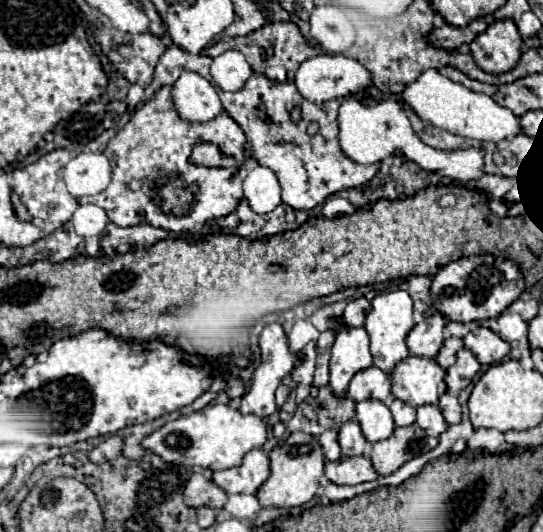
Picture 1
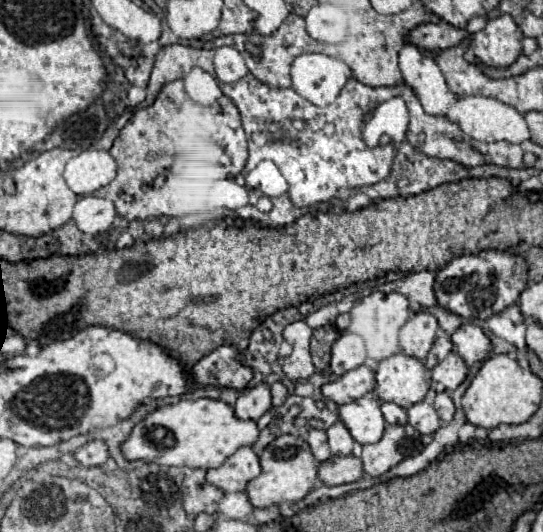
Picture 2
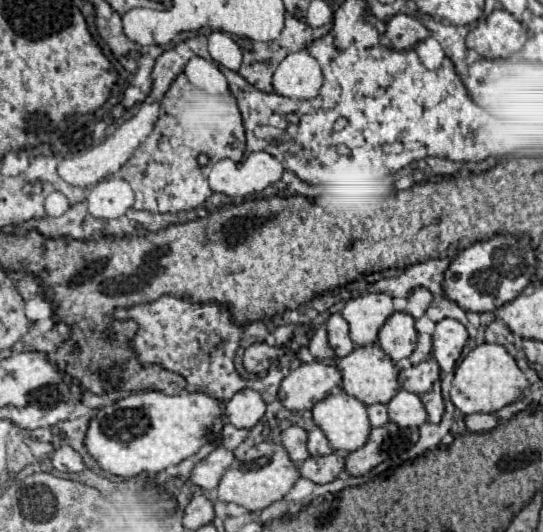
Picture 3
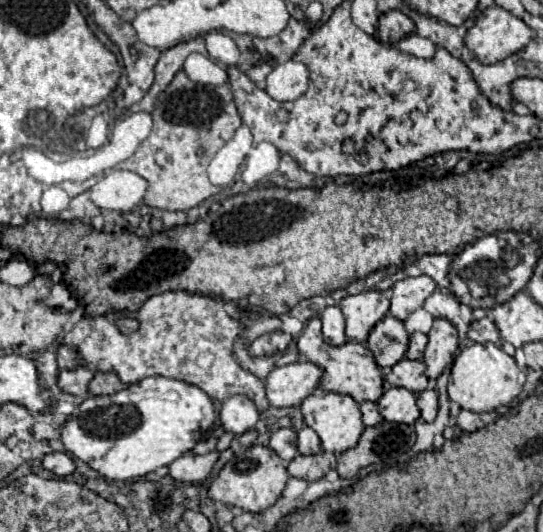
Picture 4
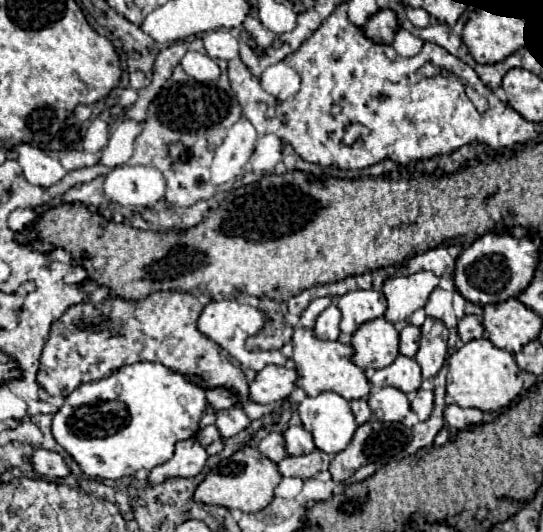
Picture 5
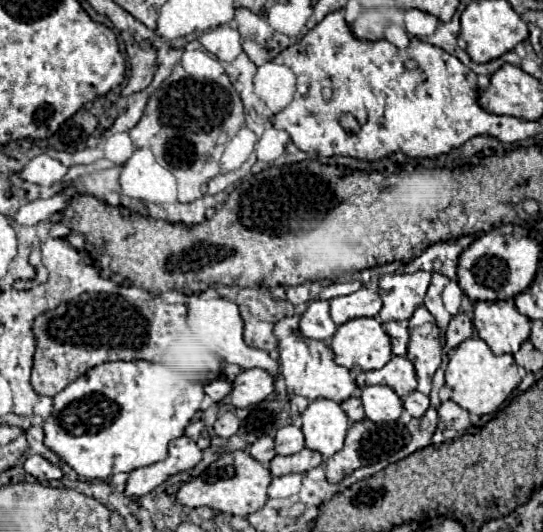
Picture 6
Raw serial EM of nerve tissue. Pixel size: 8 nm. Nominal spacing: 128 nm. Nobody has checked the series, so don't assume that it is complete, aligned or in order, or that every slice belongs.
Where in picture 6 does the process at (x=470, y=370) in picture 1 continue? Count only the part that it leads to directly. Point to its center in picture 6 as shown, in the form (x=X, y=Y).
(x=400, y=374)

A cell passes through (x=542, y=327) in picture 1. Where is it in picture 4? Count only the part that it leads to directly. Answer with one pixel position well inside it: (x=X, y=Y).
(x=538, y=355)

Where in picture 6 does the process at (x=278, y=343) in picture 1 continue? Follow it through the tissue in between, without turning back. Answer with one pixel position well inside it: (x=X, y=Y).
(x=228, y=424)

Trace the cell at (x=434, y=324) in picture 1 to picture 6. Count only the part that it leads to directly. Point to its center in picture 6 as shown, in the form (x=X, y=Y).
(x=363, y=344)

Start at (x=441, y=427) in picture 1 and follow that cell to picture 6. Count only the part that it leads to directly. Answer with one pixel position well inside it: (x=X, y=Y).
(x=382, y=404)

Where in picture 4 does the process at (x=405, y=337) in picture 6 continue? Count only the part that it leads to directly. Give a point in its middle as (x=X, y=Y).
(x=418, y=343)

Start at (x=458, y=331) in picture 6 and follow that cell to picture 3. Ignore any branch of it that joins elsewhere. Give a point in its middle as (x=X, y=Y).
(x=498, y=332)

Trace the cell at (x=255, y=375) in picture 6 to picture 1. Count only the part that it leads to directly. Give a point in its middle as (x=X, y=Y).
(x=374, y=384)

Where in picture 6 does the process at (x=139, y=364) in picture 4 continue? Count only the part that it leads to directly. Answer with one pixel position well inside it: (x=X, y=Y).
(x=98, y=328)

